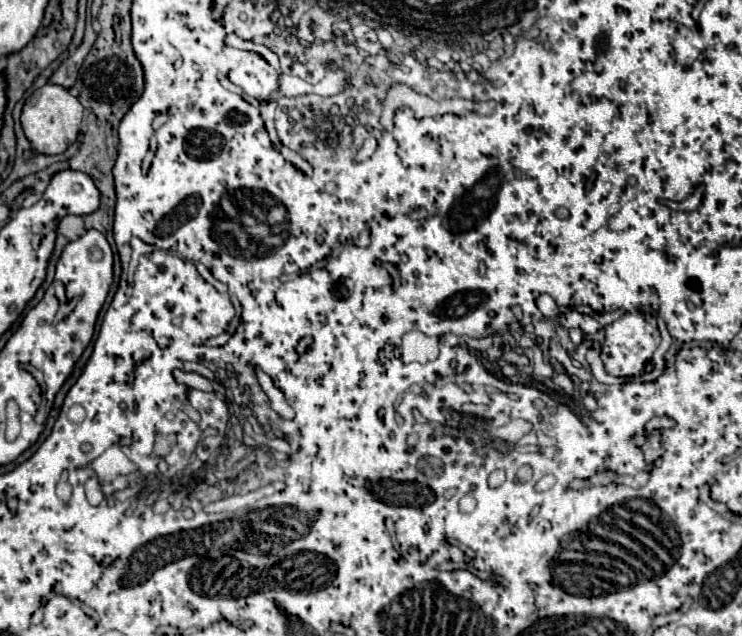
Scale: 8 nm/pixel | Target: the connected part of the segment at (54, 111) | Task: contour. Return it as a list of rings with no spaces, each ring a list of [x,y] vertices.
[[[45,84],[43,88],[35,90],[23,104],[21,110],[21,128],[31,142],[33,150],[39,154],[61,154],[73,144],[79,136],[79,124],[83,120],[83,106],[81,102],[69,94],[63,86]]]

